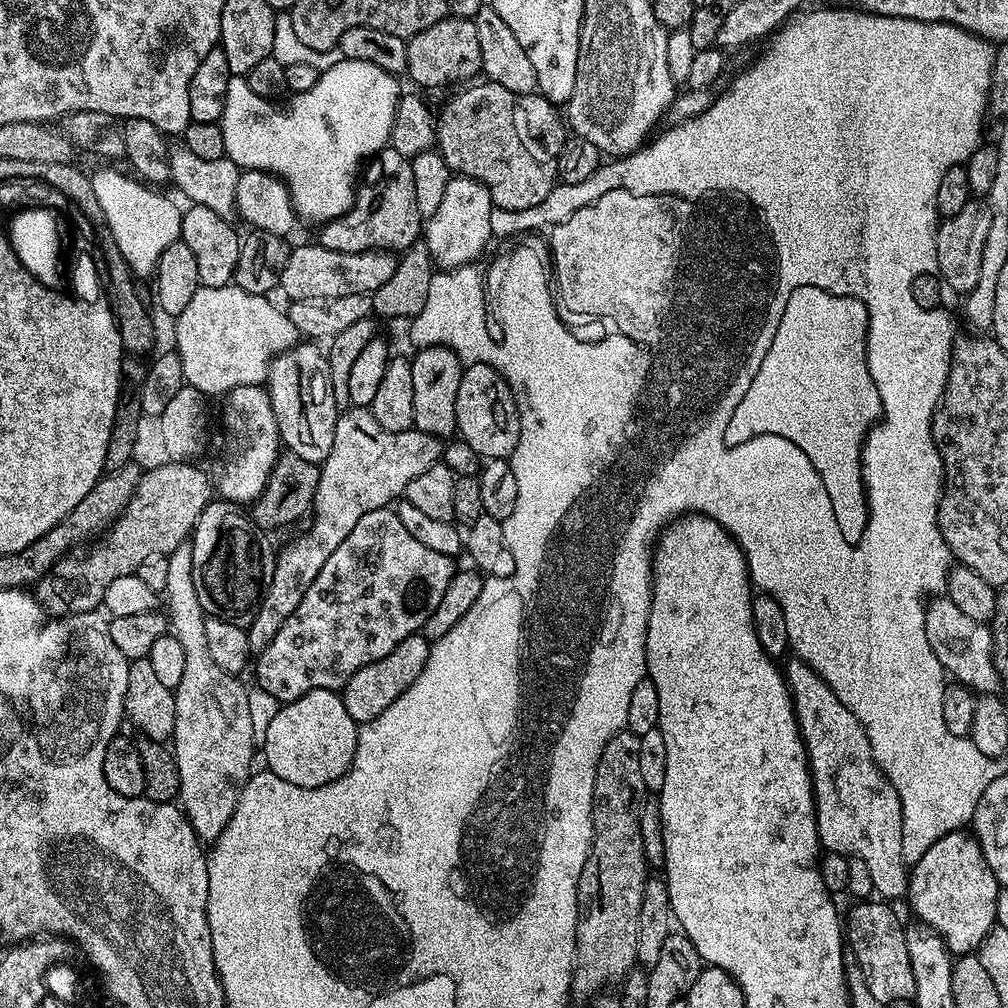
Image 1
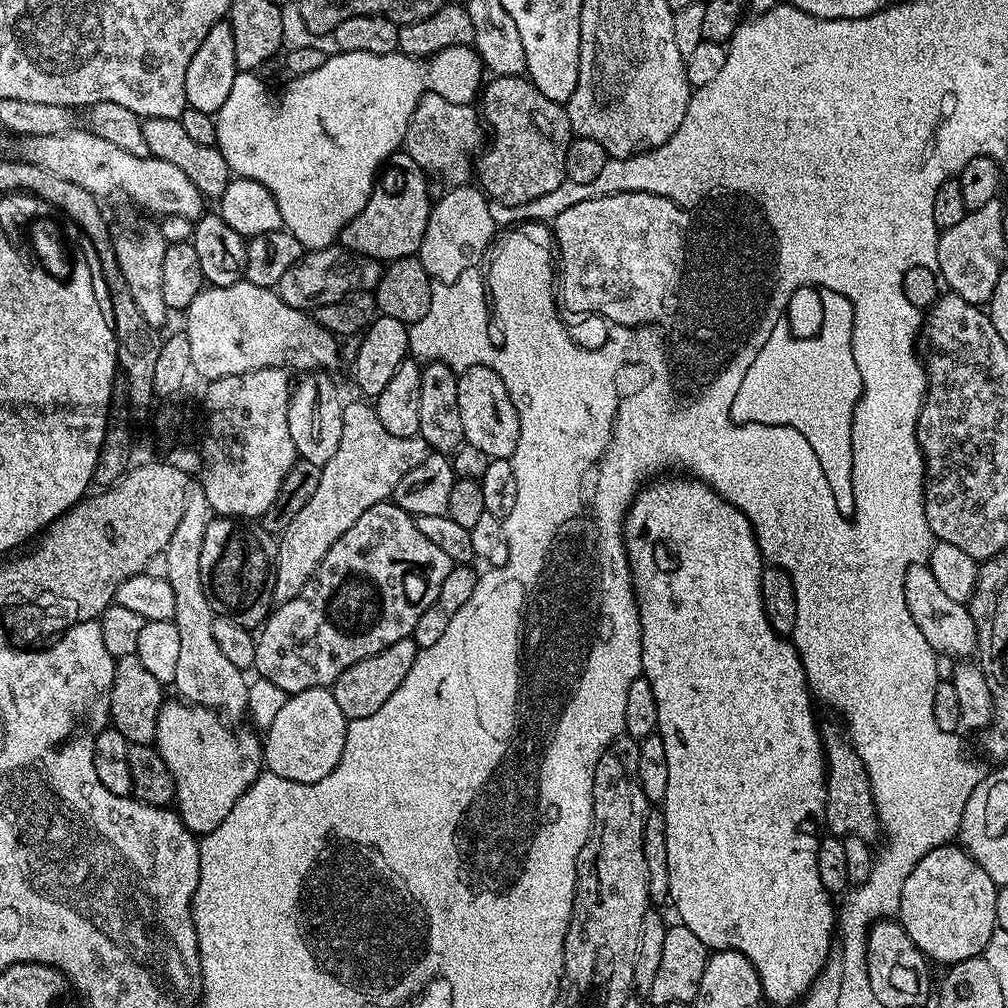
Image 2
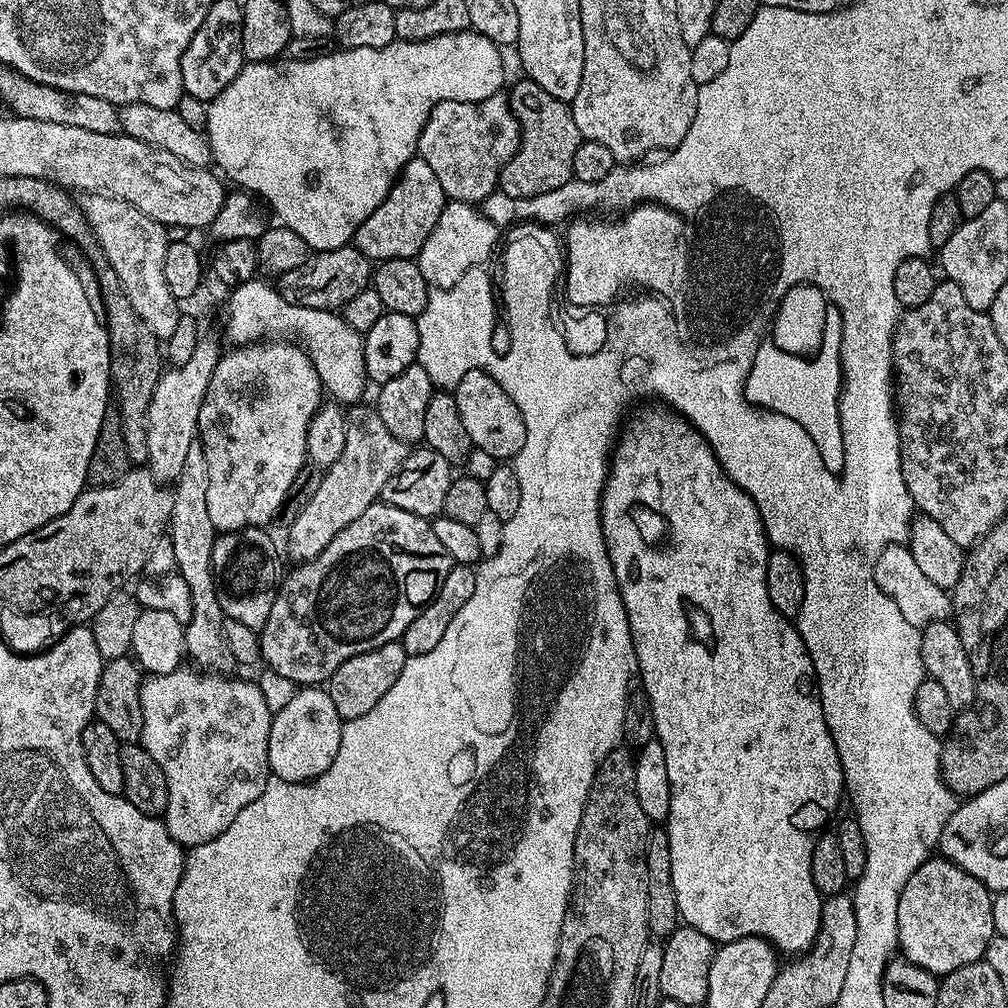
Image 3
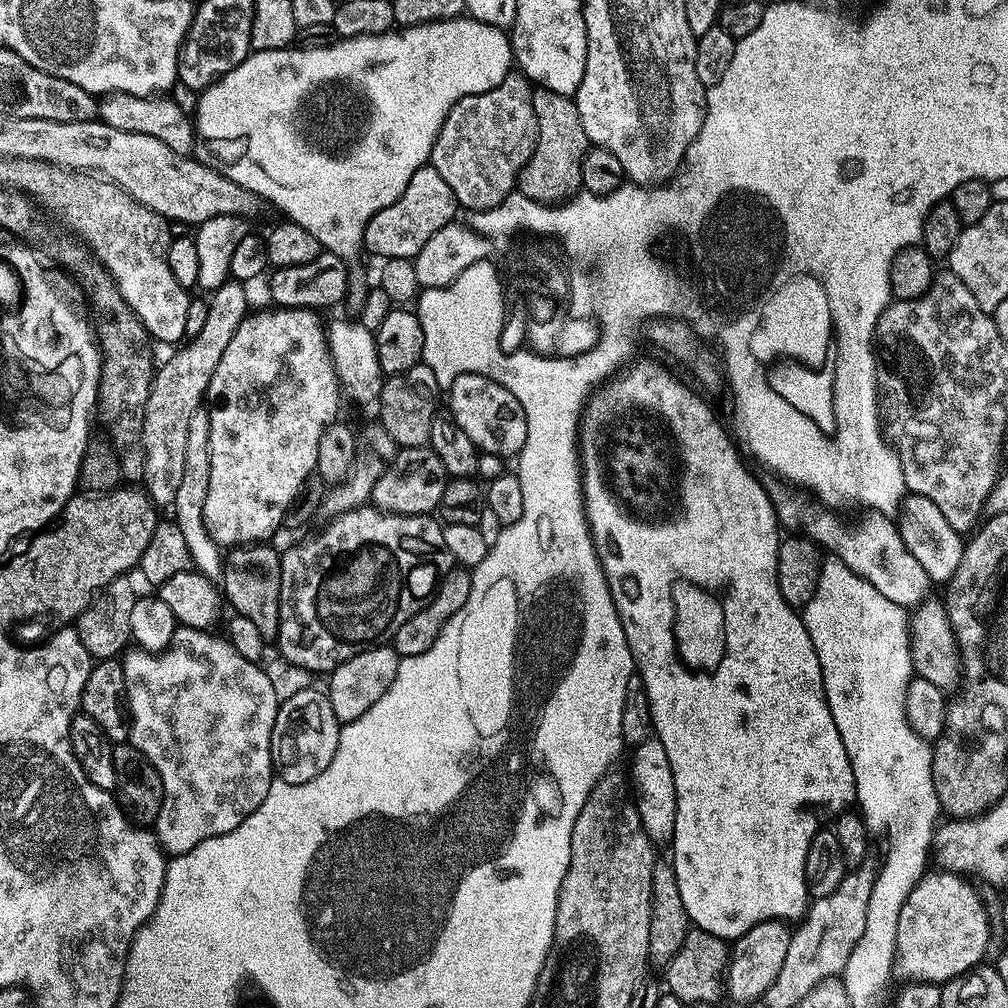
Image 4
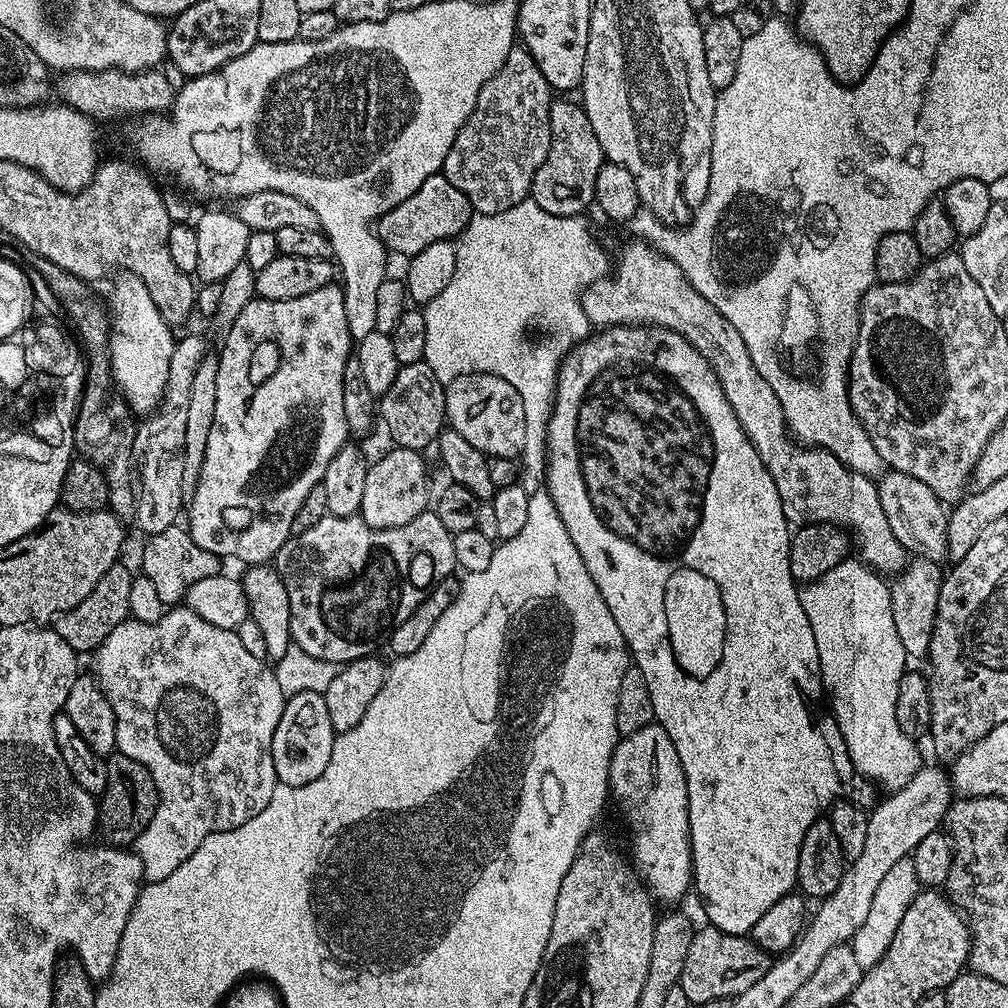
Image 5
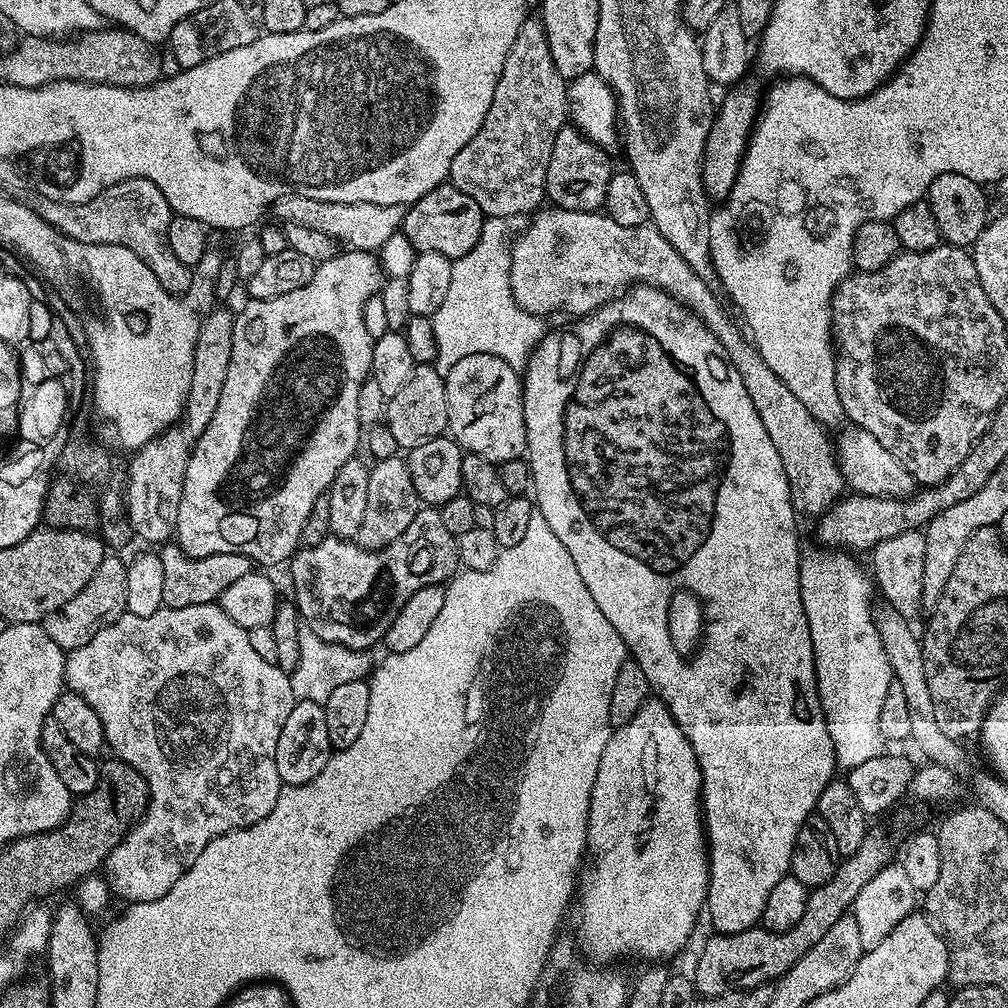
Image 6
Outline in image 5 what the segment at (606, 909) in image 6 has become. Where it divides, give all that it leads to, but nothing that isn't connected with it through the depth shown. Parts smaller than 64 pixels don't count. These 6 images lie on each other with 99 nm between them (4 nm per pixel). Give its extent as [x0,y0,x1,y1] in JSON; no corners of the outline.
[608,723,693,906]

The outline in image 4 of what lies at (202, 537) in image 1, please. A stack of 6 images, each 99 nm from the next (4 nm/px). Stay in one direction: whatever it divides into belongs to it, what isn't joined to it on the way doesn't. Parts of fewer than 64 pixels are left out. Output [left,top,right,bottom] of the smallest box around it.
[222,542,282,642]

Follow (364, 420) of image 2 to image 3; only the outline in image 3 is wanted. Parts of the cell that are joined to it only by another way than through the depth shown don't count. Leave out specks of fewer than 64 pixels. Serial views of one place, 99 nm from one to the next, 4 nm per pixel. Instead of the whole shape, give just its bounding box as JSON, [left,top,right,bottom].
[286,402,409,562]

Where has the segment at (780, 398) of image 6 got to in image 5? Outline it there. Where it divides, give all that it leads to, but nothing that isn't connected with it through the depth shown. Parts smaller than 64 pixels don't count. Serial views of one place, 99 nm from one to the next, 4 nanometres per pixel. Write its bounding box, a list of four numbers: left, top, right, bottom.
[580,238,910,574]

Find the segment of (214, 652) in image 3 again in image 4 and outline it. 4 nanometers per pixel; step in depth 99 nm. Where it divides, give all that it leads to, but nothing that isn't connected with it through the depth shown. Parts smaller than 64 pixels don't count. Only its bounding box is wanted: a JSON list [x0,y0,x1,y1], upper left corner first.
[171,407,222,578]

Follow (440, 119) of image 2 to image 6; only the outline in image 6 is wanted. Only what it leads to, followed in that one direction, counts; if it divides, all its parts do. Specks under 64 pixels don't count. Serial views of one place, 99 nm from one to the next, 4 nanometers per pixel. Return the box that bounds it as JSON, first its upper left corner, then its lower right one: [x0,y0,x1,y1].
[448,19,569,218]

